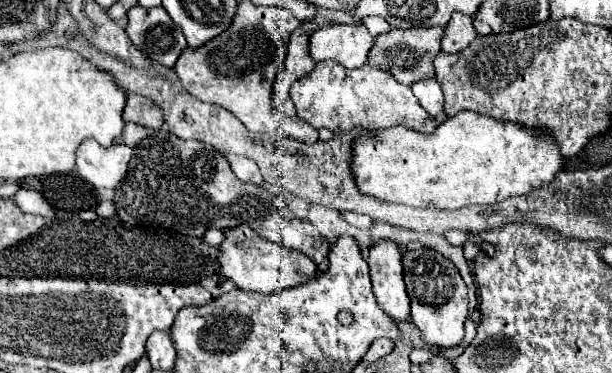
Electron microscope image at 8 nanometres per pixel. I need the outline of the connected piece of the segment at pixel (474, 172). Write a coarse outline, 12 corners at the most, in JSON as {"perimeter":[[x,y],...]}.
{"perimeter":[[478,112],[354,136],[356,188],[414,208],[496,204],[564,166]]}

